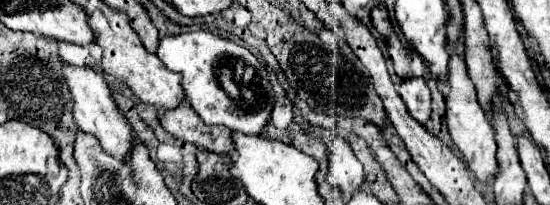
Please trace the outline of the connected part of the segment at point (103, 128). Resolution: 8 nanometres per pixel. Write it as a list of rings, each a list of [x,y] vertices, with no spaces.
[[[64,62],[62,64],[62,78],[64,78],[64,82],[70,90],[70,96],[72,96],[76,126],[84,132],[94,134],[108,154],[112,154],[120,160],[128,158],[128,152],[130,152],[130,146],[132,146],[132,140],[134,140],[132,138],[132,128],[128,126],[126,118],[118,110],[114,100],[110,98],[108,86],[104,82],[104,74],[90,68],[90,66],[74,66],[74,64]]]

